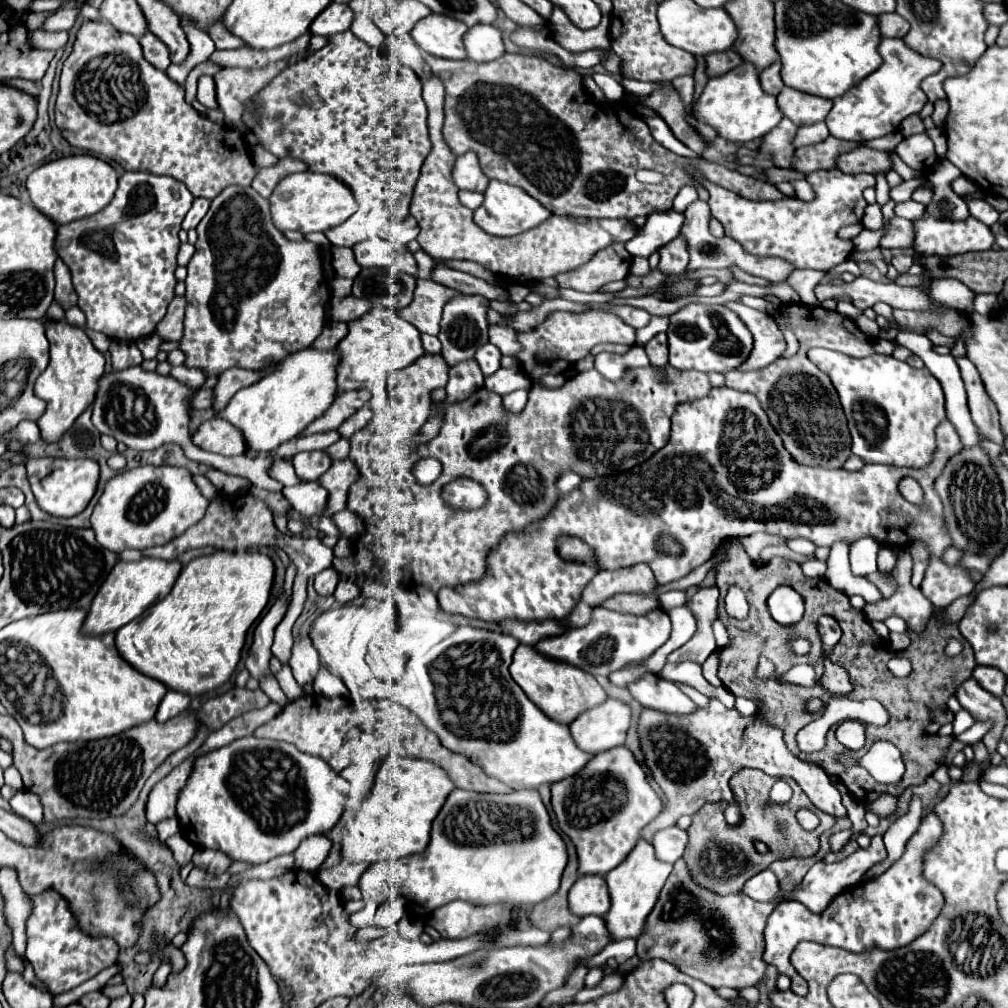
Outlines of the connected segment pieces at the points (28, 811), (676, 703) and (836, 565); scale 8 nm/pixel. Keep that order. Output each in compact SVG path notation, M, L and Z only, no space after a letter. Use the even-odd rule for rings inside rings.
M16 791L16 795L10 799L10 807L16 815L20 817L26 817L28 821L32 823L40 823L42 821L42 805L40 805L40 799L30 793L30 791Z
M648 673L640 681L628 685L628 689L644 707L662 711L666 715L690 715L698 711L698 705L690 697L686 697L674 683L654 673Z
M834 543L826 565L828 565L826 579L830 581L830 585L834 585L834 589L846 593L848 597L860 595L868 603L882 599L880 591L866 577L854 577L852 575L850 563L848 563L848 545L846 543Z

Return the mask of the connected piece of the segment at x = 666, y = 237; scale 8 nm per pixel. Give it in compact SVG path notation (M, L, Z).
M668 209L666 213L652 213L644 227L640 227L638 235L626 243L628 253L632 257L650 257L656 249L670 243L680 235L684 225L684 213Z

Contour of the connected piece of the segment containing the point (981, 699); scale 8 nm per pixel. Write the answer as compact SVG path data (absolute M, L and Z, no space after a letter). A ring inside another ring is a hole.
M968 679L964 681L958 689L956 689L956 697L960 701L960 705L978 721L984 721L984 719L992 719L994 721L994 727L990 733L984 735L984 745L988 747L988 753L994 753L996 751L996 745L998 745L998 739L1002 735L1002 729L1006 725L1006 711L1002 707L1002 701L988 693L986 689L982 689L976 681Z

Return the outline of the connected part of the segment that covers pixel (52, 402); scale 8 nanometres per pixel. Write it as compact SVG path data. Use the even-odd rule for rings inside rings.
M66 321L46 323L46 337L50 341L50 363L34 385L36 397L46 401L46 411L36 421L36 425L40 429L40 439L46 443L54 443L94 401L94 393L98 391L98 381L104 375L106 361L104 355L94 349L86 333L78 327L66 325Z

